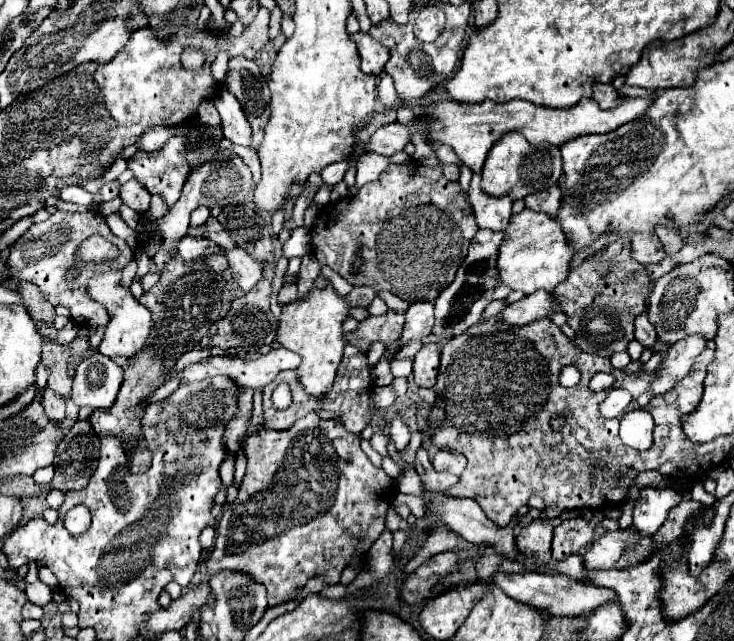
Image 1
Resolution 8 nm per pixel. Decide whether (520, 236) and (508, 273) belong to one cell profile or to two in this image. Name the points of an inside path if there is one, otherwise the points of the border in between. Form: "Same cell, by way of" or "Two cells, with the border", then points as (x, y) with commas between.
Same cell, by way of (507, 260)

